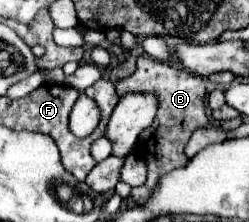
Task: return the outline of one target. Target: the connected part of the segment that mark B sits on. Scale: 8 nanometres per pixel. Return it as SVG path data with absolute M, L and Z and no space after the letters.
M140 55L136 71L130 77L114 81L114 85L116 85L118 97L128 95L128 93L152 93L154 97L158 97L158 113L154 119L156 127L152 133L152 139L156 143L156 153L146 157L146 167L148 167L146 183L142 187L132 187L132 191L130 191L130 199L134 201L134 205L144 205L146 197L152 195L152 191L156 189L158 179L162 175L166 175L168 171L172 171L176 167L184 167L190 161L184 155L184 145L188 143L192 133L196 129L212 125L208 121L208 117L204 115L206 85L198 75L192 75L184 69L176 69L176 67L162 63L162 61L156 61L148 55Z

